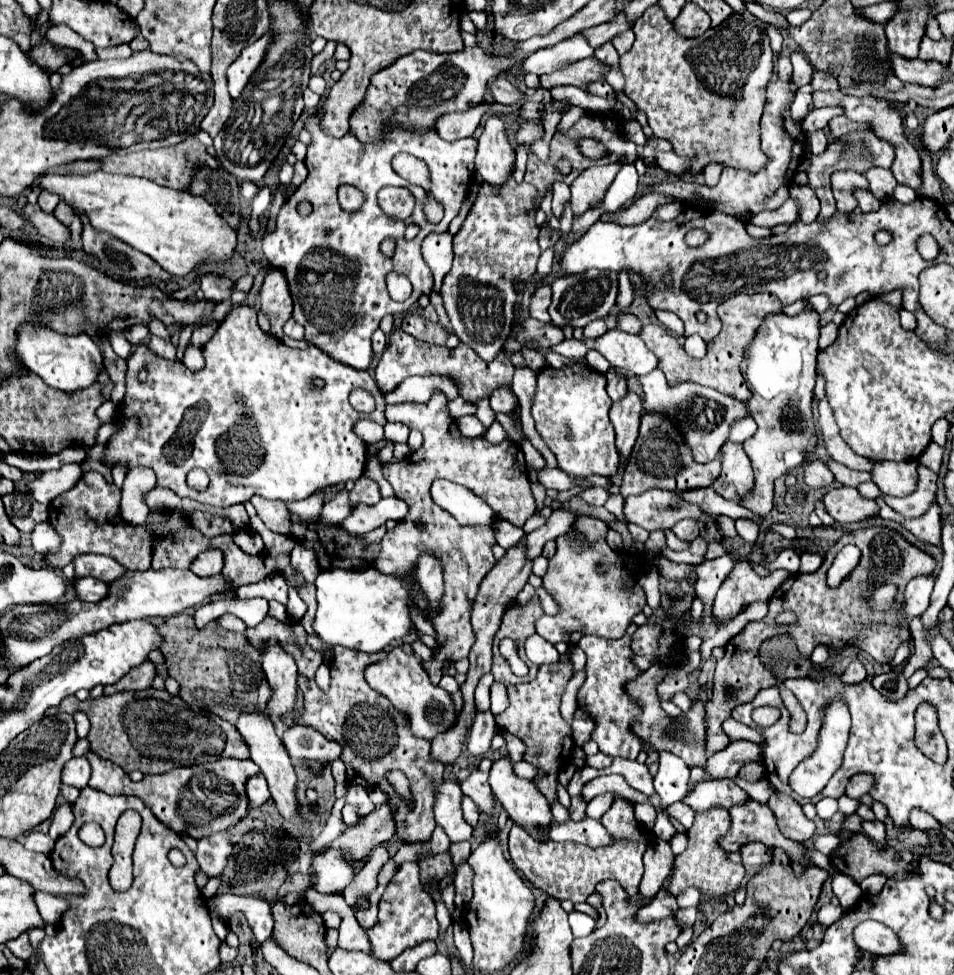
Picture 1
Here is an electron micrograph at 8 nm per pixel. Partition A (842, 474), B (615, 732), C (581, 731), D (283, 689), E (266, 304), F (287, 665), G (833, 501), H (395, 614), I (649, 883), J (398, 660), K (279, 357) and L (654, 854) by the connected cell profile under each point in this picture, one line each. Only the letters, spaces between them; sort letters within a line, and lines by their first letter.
A
B
C
D F
E
G
H
I L
J
K

